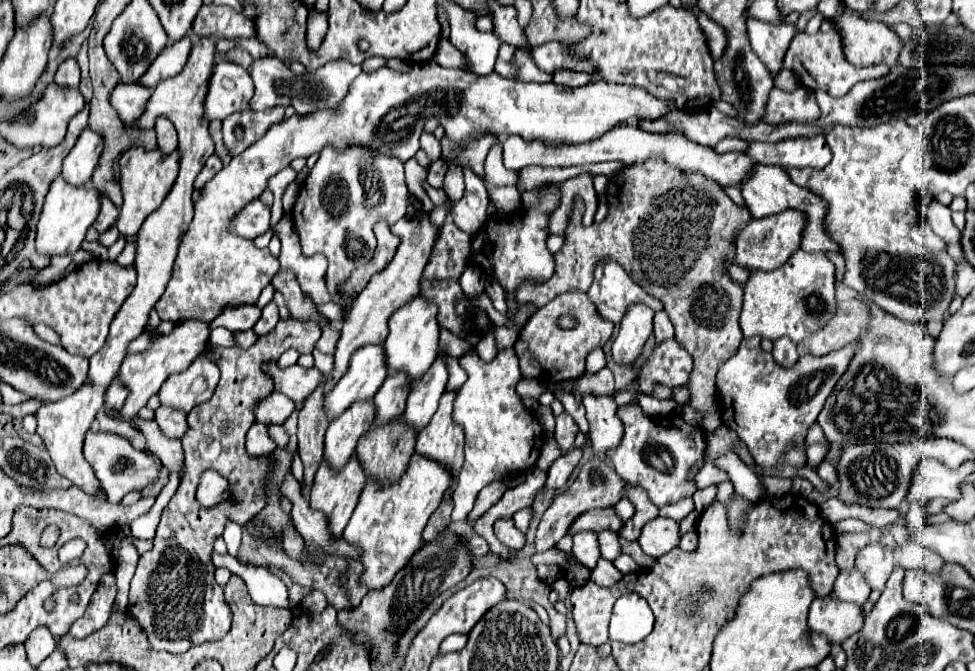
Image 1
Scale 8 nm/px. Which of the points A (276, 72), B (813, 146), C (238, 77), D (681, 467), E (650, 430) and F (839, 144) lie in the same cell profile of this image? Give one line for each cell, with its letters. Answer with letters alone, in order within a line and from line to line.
A
B
C
D E
F

